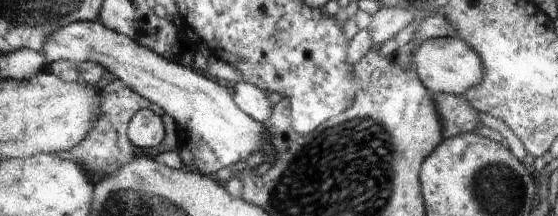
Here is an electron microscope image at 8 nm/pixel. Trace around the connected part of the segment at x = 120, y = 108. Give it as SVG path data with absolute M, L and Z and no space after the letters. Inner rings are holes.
M122 79L112 81L102 90L102 120L98 122L98 126L94 126L89 137L72 152L92 178L99 180L116 174L141 152L130 140L129 126L133 118L141 110L148 109L150 104L152 104L150 99L132 90Z

